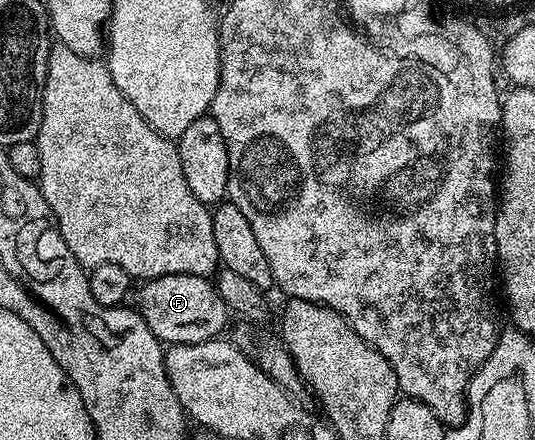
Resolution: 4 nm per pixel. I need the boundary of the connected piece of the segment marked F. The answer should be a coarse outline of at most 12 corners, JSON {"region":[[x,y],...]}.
{"region":[[209,277],[141,283],[136,309],[170,346],[217,339],[228,307]]}

